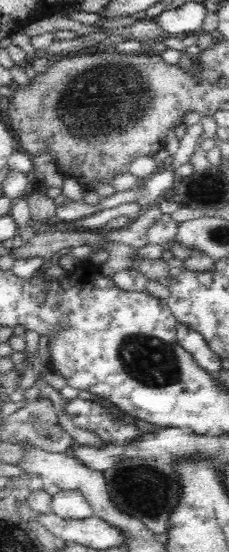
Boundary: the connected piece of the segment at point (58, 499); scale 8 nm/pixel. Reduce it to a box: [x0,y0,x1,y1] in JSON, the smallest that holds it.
[51,489,94,520]

